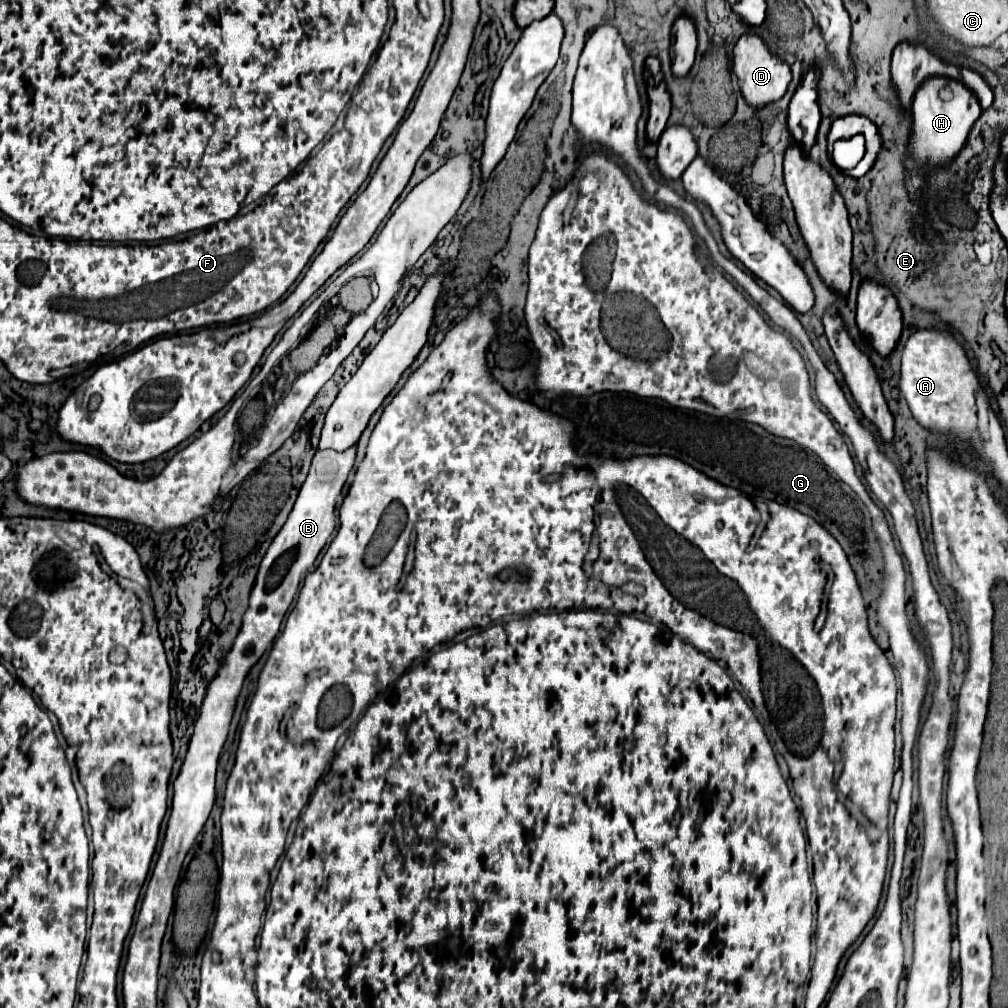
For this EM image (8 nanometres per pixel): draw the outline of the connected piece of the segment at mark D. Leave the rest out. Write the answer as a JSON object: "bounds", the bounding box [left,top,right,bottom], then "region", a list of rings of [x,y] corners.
{"bounds":[732,33,790,107],"region":[[[746,33],[738,39],[738,43],[734,45],[734,61],[732,61],[734,73],[738,77],[738,85],[742,89],[744,99],[752,105],[752,107],[764,107],[768,103],[778,101],[790,83],[790,67],[784,59],[780,59],[778,55],[774,55],[768,45],[754,33]]]}

